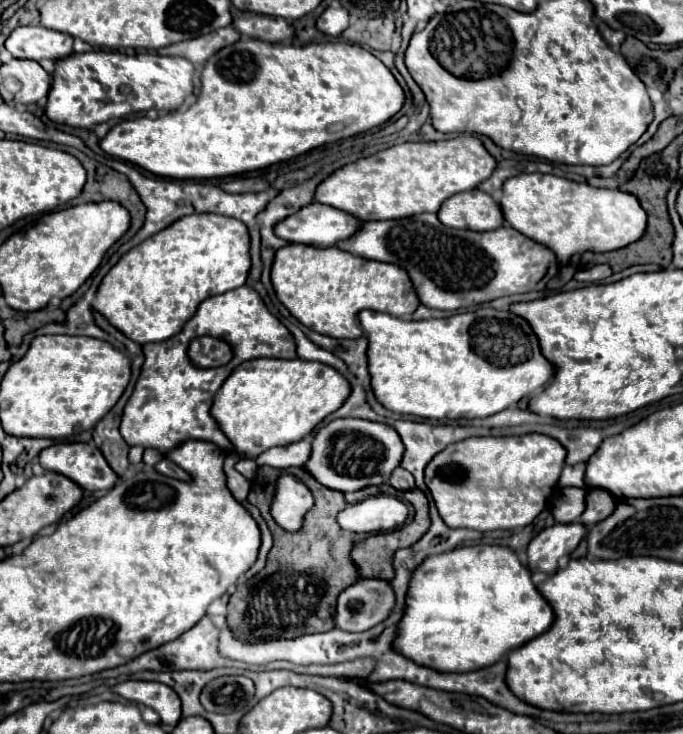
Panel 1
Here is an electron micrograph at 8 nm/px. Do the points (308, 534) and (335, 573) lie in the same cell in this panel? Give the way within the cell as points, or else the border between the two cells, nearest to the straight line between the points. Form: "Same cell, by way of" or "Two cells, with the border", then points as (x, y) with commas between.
Same cell, by way of (323, 554)

